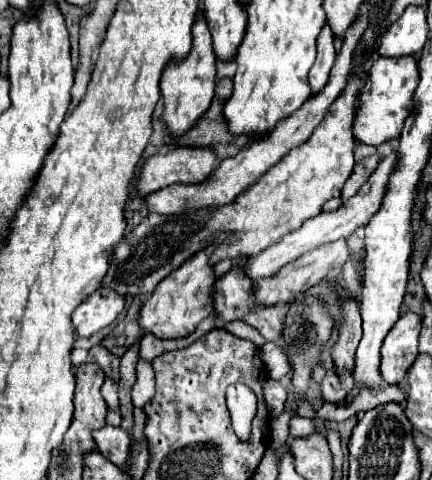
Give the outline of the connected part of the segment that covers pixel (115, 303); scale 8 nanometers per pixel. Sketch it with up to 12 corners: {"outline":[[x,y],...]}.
{"outline":[[112,288],[90,294],[72,314],[78,336],[112,324],[126,298]]}

